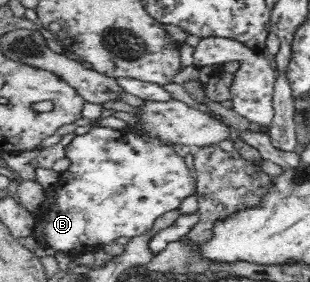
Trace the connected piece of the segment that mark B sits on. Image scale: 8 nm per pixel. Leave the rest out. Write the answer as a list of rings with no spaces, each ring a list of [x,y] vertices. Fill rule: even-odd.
[[[92,127],[87,133],[76,135],[65,147],[65,156],[70,160],[69,168],[59,174],[58,186],[44,189],[45,200],[36,210],[34,238],[57,252],[69,253],[73,258],[97,250],[97,246],[116,242],[120,236],[134,238],[151,230],[151,226],[190,196],[197,194],[197,180],[177,155],[171,145],[162,143],[158,137],[130,129]]]

